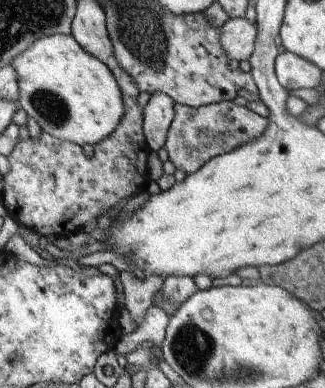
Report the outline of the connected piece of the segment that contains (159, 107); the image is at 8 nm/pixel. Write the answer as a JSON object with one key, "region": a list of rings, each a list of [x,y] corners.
{"region":[[[155,92],[143,109],[143,132],[148,147],[154,153],[165,147],[167,131],[175,118],[175,105],[169,95]]]}

